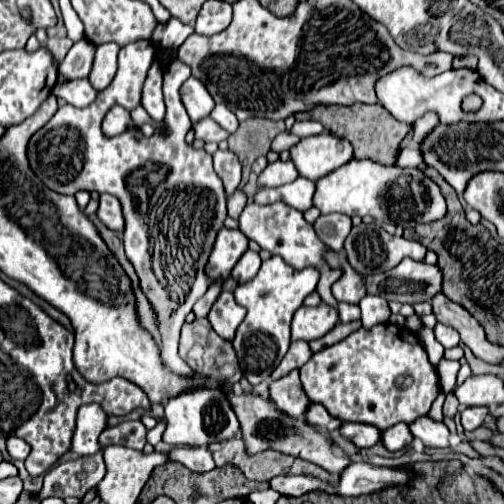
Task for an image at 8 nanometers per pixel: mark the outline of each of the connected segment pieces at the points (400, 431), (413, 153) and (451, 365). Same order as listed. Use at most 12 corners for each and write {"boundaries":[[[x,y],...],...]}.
{"boundaries":[[[403,422],[381,434],[387,450],[407,448],[413,440]],[[407,140],[401,146],[399,166],[423,164],[419,144]],[[439,362],[437,372],[445,394],[455,388],[457,362]]]}

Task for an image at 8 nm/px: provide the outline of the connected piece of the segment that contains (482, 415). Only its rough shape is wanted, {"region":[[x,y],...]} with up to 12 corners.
{"region":[[485,406],[463,408],[461,424],[475,430],[489,416]]}

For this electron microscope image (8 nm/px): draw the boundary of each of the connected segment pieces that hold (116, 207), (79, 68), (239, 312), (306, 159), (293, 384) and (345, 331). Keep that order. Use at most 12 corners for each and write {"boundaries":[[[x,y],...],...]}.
{"boundaries":[[[101,194],[97,216],[111,230],[123,230],[121,204]],[[75,42],[59,64],[69,80],[87,78],[95,46]],[[223,290],[209,312],[213,330],[233,340],[245,318],[231,292]],[[329,132],[301,138],[289,152],[297,172],[319,180],[353,156]],[[299,370],[271,384],[275,406],[293,416],[305,416],[309,398]],[[361,320],[337,322],[325,336],[311,340],[313,352],[319,352],[351,332],[361,328]]]}

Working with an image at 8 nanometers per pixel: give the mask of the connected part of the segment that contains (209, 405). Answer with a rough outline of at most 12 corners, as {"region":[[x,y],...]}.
{"region":[[221,390],[165,404],[163,442],[209,446],[239,432]]}

